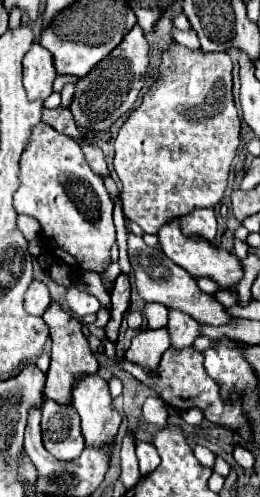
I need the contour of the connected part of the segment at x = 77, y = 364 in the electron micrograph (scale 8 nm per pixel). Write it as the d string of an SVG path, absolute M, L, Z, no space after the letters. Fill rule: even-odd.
M58 302L50 304L50 308L44 312L44 322L50 328L50 340L52 340L52 362L48 370L48 380L46 380L46 390L44 396L58 402L58 404L72 404L72 388L74 384L84 378L92 376L98 372L98 360L94 352L88 346L88 340L82 334L82 324L74 314L66 314Z

